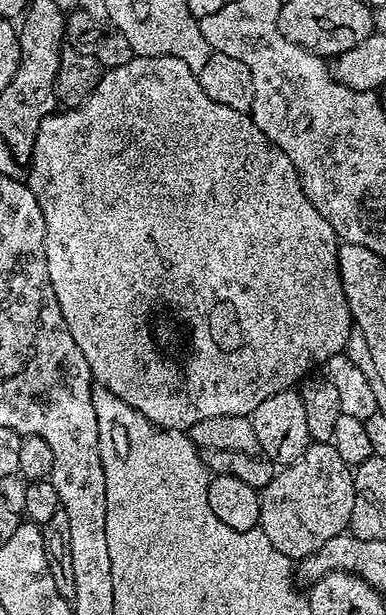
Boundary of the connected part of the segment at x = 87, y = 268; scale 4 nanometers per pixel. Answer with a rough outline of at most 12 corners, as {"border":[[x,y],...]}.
{"border":[[184,59],[37,122],[48,279],[159,429],[345,350],[340,238]]}

